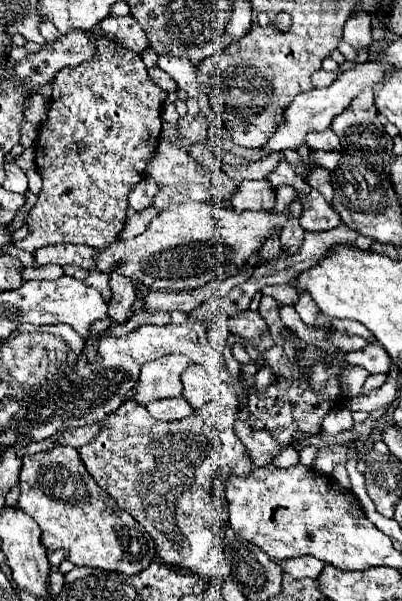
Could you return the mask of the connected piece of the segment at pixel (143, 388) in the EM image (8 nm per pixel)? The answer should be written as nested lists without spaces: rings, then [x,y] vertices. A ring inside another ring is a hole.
[[[178,353],[146,363],[142,367],[142,373],[136,385],[136,395],[132,397],[132,401],[146,407],[146,403],[156,399],[180,397],[182,395],[180,375],[190,363],[192,363],[190,359]]]

